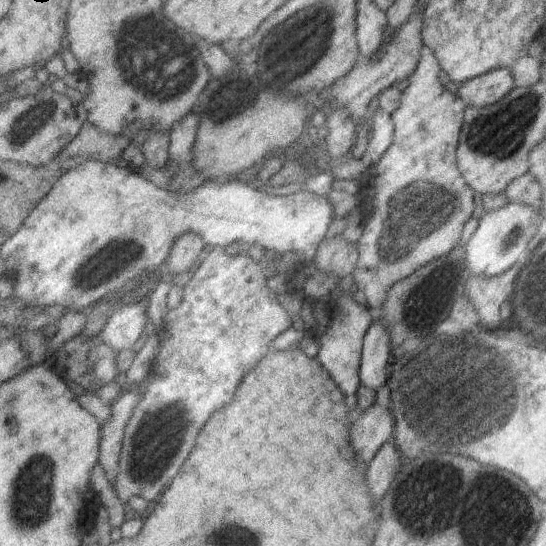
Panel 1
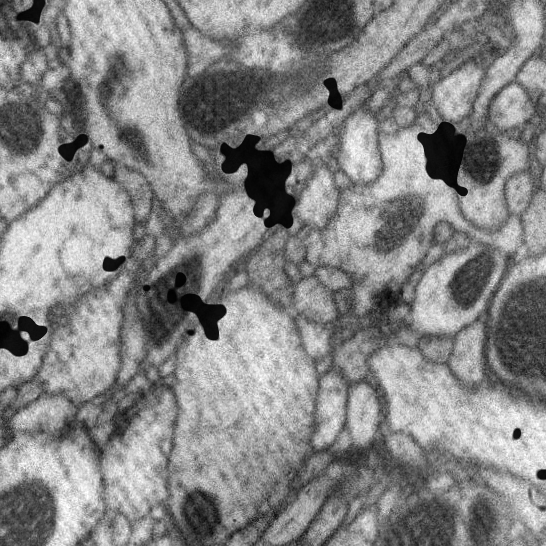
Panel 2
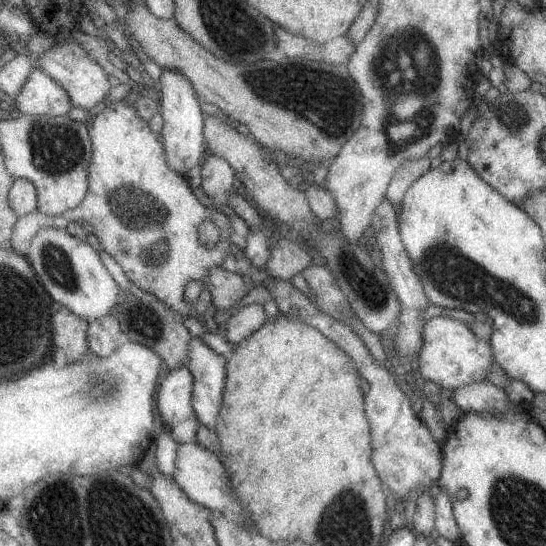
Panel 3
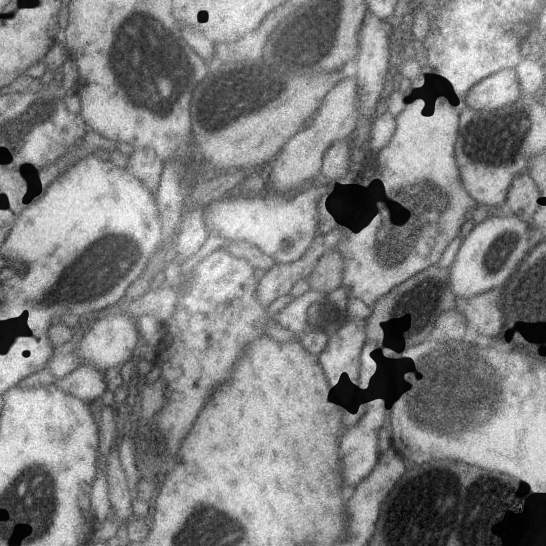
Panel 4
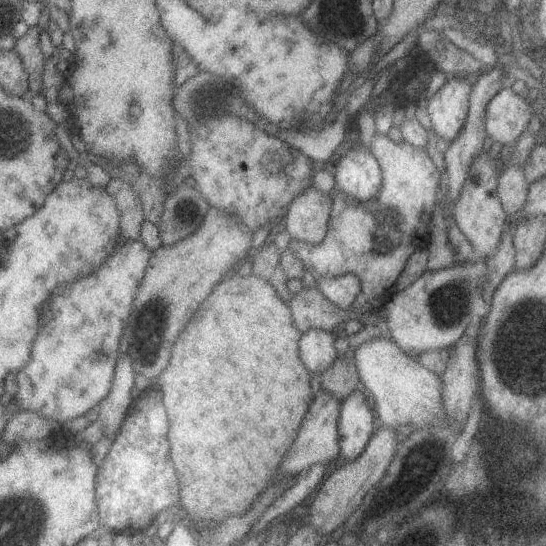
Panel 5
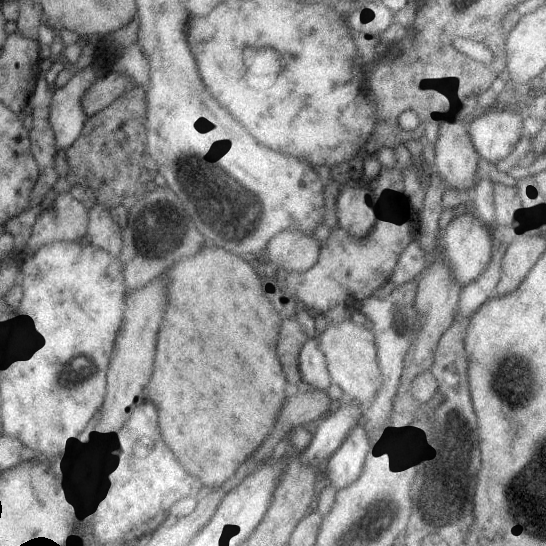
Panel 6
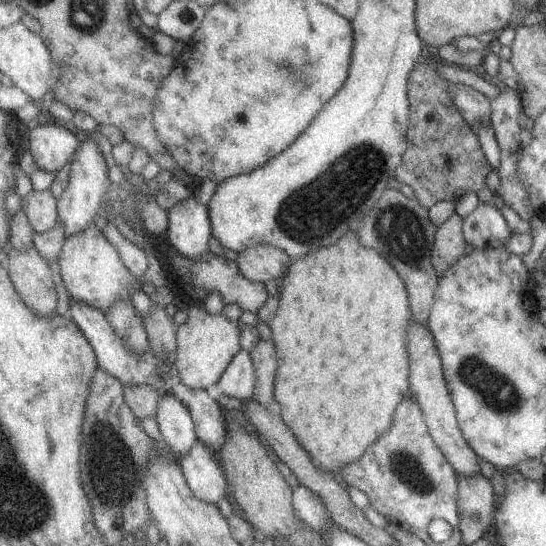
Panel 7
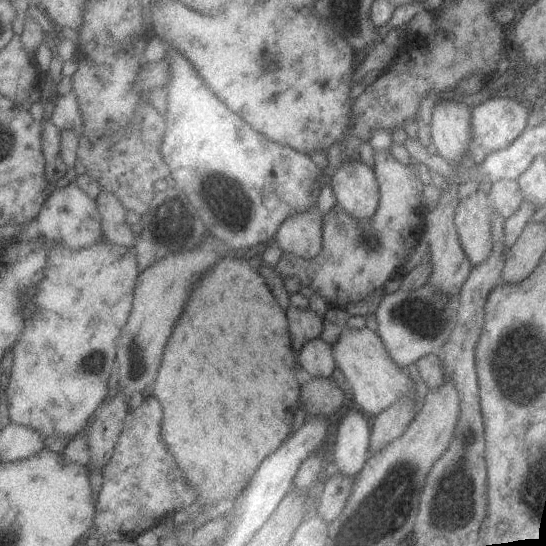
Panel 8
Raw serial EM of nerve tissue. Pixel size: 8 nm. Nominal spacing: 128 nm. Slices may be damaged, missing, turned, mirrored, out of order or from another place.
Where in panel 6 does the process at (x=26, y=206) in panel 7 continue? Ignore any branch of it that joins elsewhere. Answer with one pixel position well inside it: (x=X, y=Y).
(x=508, y=205)

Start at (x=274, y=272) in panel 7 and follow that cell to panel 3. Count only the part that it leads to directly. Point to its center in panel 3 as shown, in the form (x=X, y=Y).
(x=217, y=178)

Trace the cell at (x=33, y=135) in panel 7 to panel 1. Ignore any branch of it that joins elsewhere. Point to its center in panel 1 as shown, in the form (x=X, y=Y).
(x=492, y=87)

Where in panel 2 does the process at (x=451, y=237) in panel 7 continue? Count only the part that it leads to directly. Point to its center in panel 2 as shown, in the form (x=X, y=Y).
(x=142, y=197)

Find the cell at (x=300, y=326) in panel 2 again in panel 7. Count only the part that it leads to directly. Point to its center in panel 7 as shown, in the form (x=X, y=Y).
(x=237, y=381)

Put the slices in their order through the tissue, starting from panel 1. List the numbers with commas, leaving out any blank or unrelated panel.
1, 4, 3, 2, 5, 8, 6, 7

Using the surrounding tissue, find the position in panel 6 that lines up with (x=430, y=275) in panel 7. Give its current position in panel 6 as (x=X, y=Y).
(x=115, y=275)

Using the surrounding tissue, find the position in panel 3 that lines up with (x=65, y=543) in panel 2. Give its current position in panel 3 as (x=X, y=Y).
(x=480, y=543)

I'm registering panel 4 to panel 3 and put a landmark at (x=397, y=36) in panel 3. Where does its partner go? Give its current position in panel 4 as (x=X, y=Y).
(x=148, y=36)

